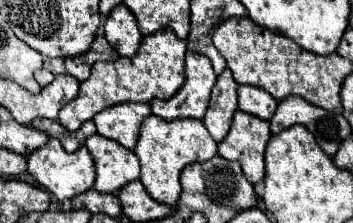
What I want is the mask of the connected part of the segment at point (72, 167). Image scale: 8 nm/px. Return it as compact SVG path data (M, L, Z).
M49 139L45 147L33 151L29 155L29 161L27 161L27 171L35 177L35 181L49 189L59 201L63 199L73 199L75 195L79 193L85 193L87 189L93 187L93 181L95 181L95 165L91 161L91 155L87 153L87 147L79 147L75 153L67 153L61 143L57 139Z

